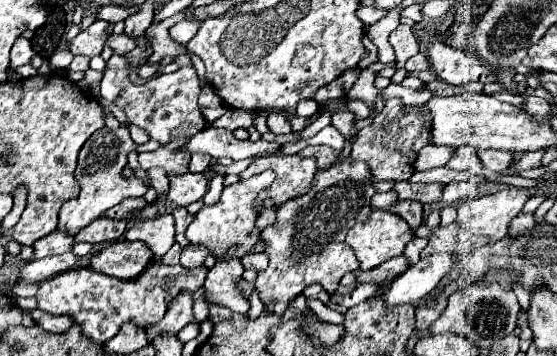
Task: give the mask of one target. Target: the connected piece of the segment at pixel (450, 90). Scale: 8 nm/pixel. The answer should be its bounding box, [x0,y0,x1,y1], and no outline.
[426,80,484,96]

